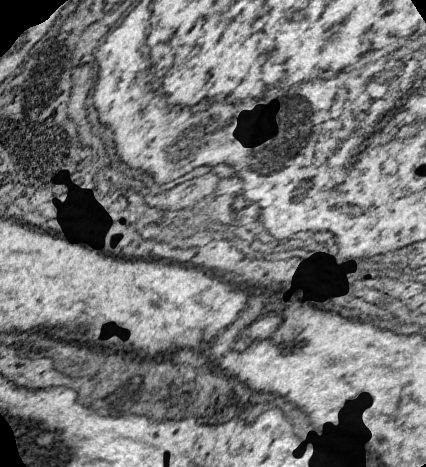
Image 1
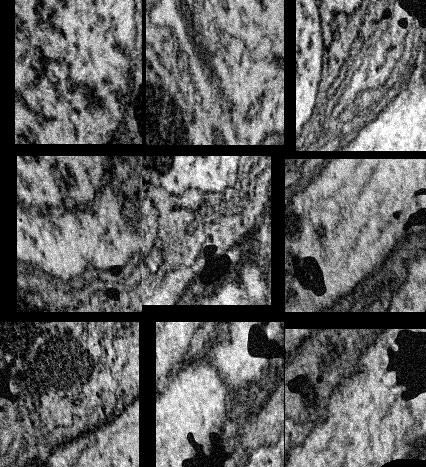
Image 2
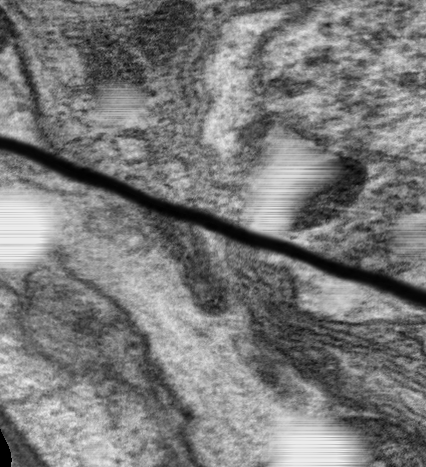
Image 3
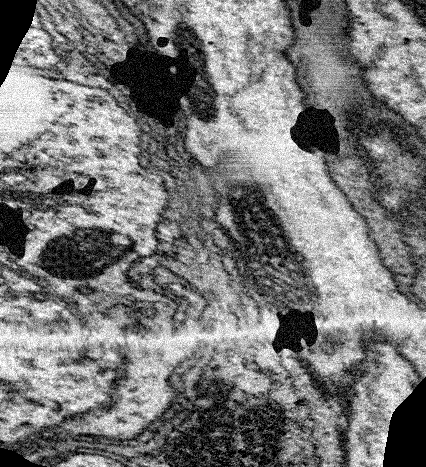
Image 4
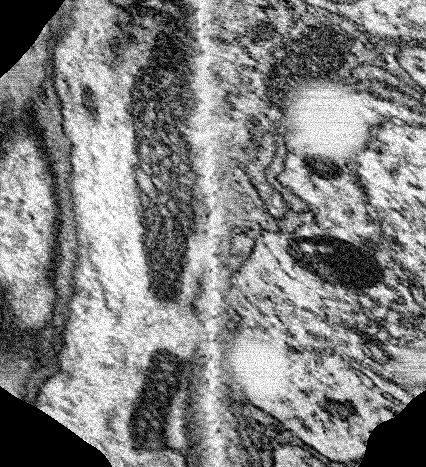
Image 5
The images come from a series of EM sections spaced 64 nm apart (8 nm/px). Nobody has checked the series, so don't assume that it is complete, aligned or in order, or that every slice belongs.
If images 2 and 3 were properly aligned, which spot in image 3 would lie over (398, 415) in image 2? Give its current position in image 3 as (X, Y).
(26, 385)

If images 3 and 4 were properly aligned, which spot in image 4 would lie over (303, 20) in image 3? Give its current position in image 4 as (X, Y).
(71, 419)

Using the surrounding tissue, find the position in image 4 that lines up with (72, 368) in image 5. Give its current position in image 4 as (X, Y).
(274, 62)

